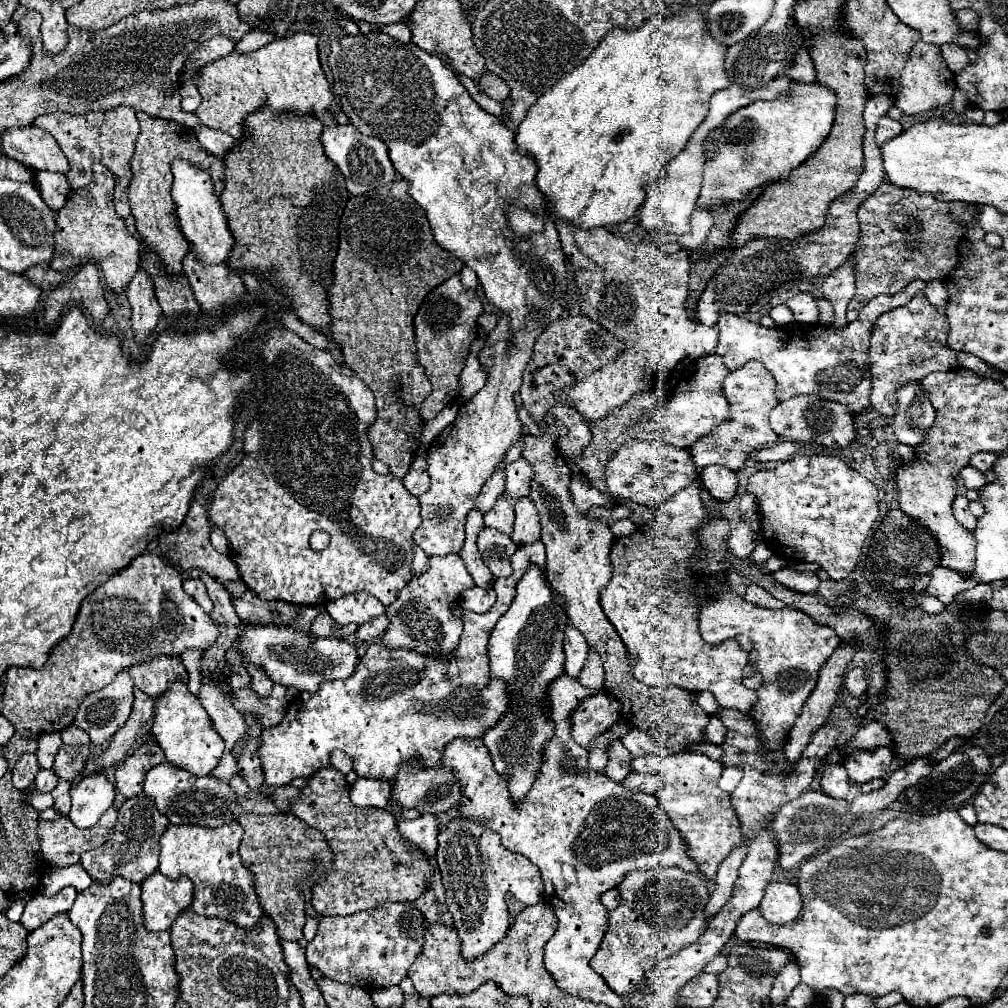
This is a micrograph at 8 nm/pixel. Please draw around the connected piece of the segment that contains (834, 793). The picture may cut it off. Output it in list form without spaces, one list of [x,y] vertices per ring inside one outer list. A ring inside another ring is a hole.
[[[828,764],[824,768],[822,778],[820,778],[820,790],[834,800],[846,800],[850,782],[842,764]]]

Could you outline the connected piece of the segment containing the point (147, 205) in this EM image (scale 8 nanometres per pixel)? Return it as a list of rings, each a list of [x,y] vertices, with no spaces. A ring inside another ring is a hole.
[[[138,112],[138,122],[142,132],[136,138],[136,150],[134,156],[130,160],[130,172],[132,172],[132,182],[128,188],[128,198],[130,198],[130,206],[132,206],[132,214],[136,218],[136,230],[142,238],[142,242],[148,246],[148,250],[152,250],[152,254],[156,254],[160,258],[160,268],[166,270],[170,276],[174,274],[184,274],[182,268],[182,260],[188,254],[188,240],[184,238],[180,226],[178,226],[178,218],[176,218],[176,204],[170,196],[172,190],[172,172],[170,172],[170,164],[176,158],[188,160],[190,164],[206,170],[212,176],[212,184],[214,184],[214,194],[220,196],[224,192],[224,160],[218,156],[208,154],[206,150],[202,150],[202,146],[198,144],[194,132],[190,130],[180,130],[180,132],[168,132],[166,128],[170,126],[170,122],[166,120],[158,120],[148,116],[146,112]]]

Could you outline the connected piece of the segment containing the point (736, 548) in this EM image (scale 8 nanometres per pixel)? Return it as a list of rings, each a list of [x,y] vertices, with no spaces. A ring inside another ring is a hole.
[[[740,520],[736,528],[726,538],[726,548],[730,556],[734,558],[748,558],[750,552],[754,550],[754,534],[752,528],[748,526],[748,520]]]

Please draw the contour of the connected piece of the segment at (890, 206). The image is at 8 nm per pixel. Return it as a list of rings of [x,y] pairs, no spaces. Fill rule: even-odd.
[[[884,182],[868,200],[858,208],[860,238],[852,252],[854,272],[856,272],[856,294],[848,304],[848,320],[856,320],[864,302],[878,294],[898,294],[912,280],[946,280],[958,262],[958,244],[964,240],[964,222],[956,222],[950,216],[950,204],[936,200],[932,194],[920,194],[912,188],[898,188]],[[908,218],[918,218],[922,224],[920,244],[910,250],[906,244],[906,222]]]

